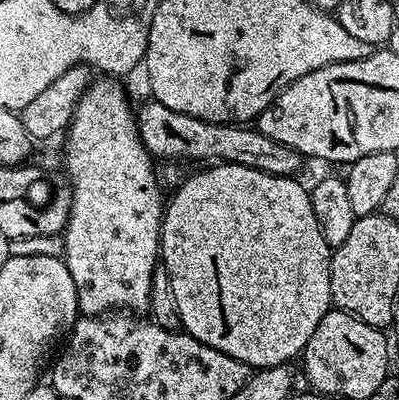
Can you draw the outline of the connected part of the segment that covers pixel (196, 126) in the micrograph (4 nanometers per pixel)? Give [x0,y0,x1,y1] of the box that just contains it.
[138,98,301,176]

